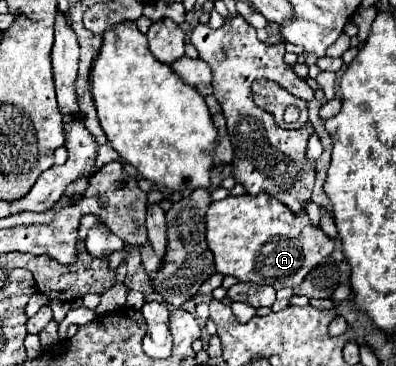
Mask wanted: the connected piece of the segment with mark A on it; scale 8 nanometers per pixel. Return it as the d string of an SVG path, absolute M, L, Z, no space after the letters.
M269 194L227 196L225 200L213 202L205 228L217 272L241 282L271 284L275 290L303 282L309 270L335 248L335 240L319 226L313 226L307 212L303 216L291 214L283 202L275 202Z

